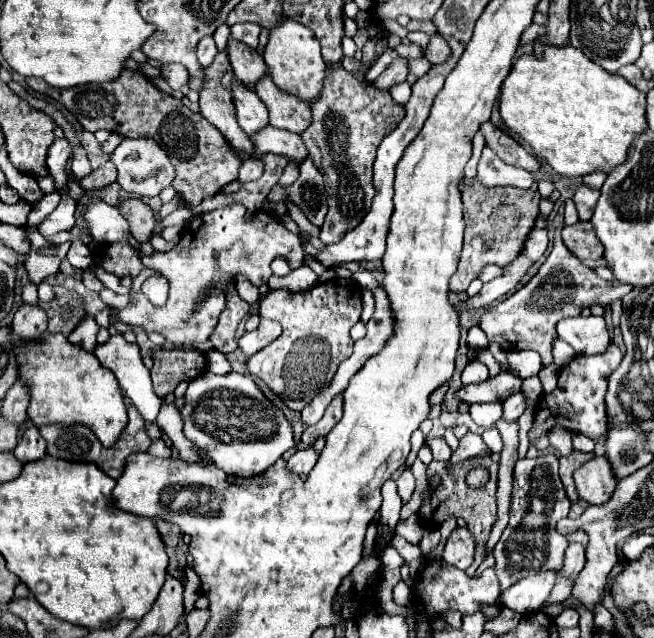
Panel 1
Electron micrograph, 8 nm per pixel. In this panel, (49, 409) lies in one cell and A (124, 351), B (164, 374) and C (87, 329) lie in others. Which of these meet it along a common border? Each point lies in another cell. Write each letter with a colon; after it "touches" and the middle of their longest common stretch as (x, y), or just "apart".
A: touches (113, 373)
B: apart
C: touches (78, 345)

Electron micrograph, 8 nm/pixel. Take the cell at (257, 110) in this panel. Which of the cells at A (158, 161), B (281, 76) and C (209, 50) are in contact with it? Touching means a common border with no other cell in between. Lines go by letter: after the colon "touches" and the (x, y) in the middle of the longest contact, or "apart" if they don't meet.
A: apart
B: apart
C: apart

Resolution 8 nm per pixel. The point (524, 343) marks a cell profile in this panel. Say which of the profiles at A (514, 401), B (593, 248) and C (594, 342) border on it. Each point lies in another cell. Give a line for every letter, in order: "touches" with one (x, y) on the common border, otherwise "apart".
A: apart
B: touches (568, 247)
C: touches (562, 319)

